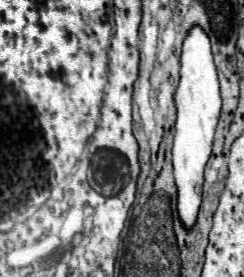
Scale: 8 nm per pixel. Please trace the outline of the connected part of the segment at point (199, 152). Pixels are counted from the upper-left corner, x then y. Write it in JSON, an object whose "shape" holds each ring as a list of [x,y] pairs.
{"shape":[[[193,27],[183,43],[181,57],[181,81],[175,93],[177,103],[177,123],[175,123],[175,143],[173,143],[173,169],[177,185],[177,213],[185,229],[191,229],[197,221],[201,193],[203,193],[203,169],[211,157],[211,143],[215,127],[221,115],[221,95],[217,69],[211,55],[211,43],[201,27]]]}

